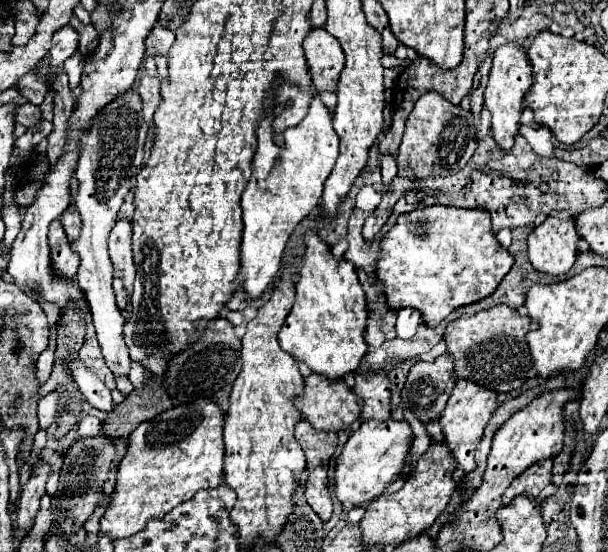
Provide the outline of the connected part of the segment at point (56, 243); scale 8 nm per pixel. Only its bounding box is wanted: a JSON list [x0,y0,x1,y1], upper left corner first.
[51,220,79,278]

